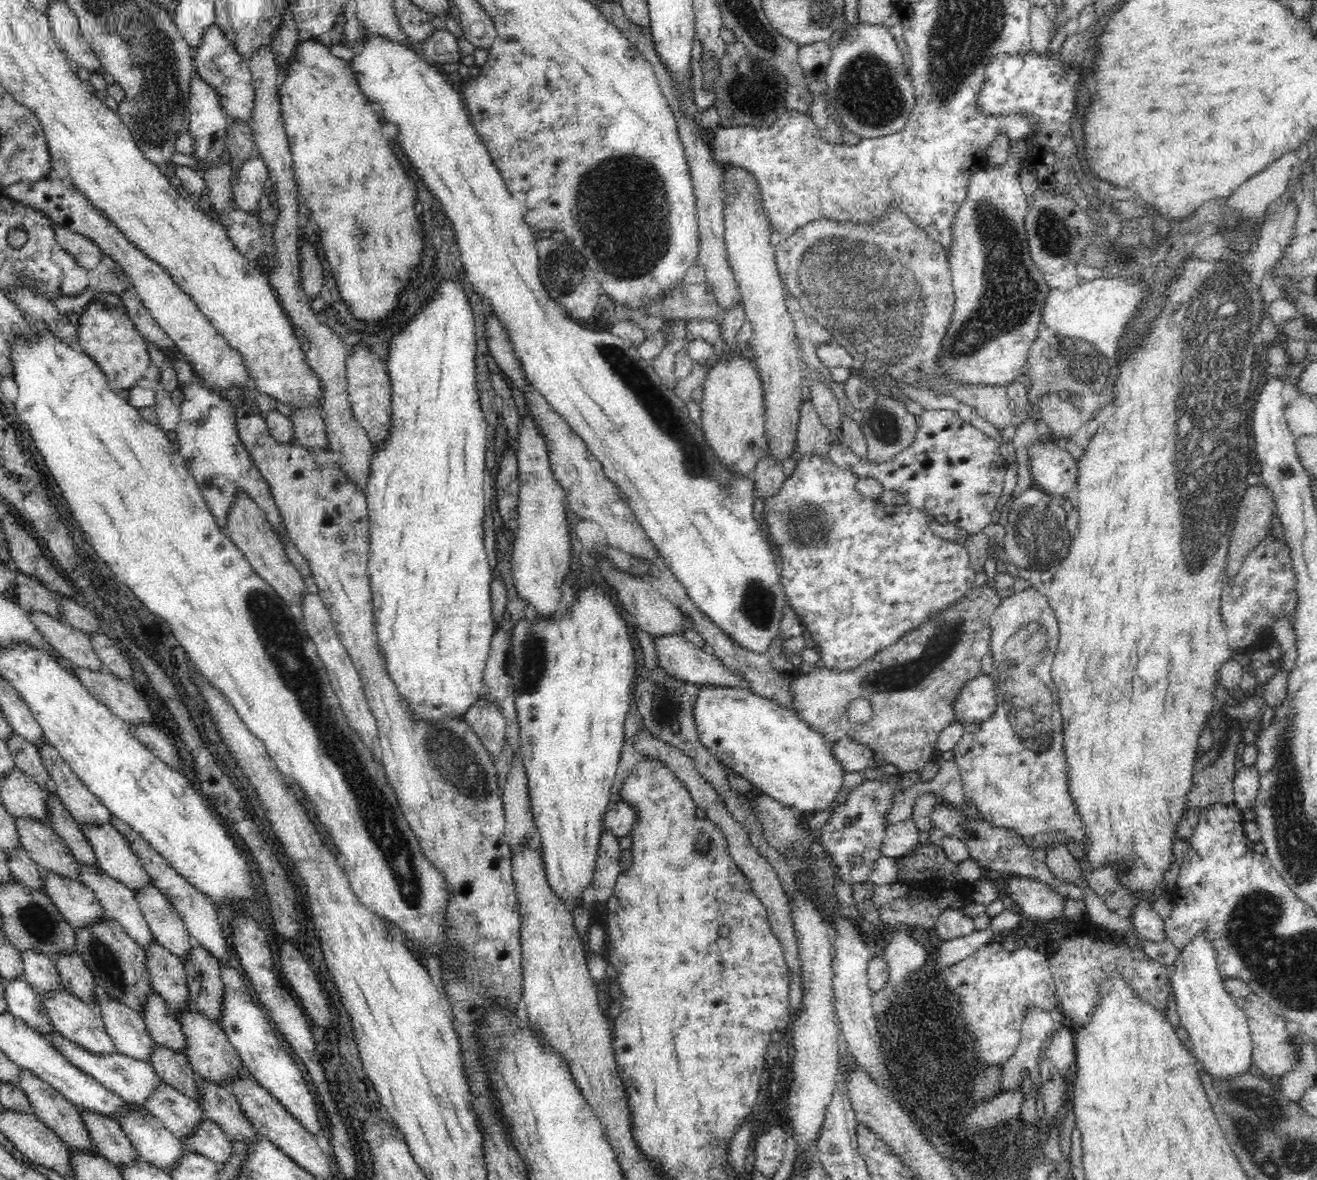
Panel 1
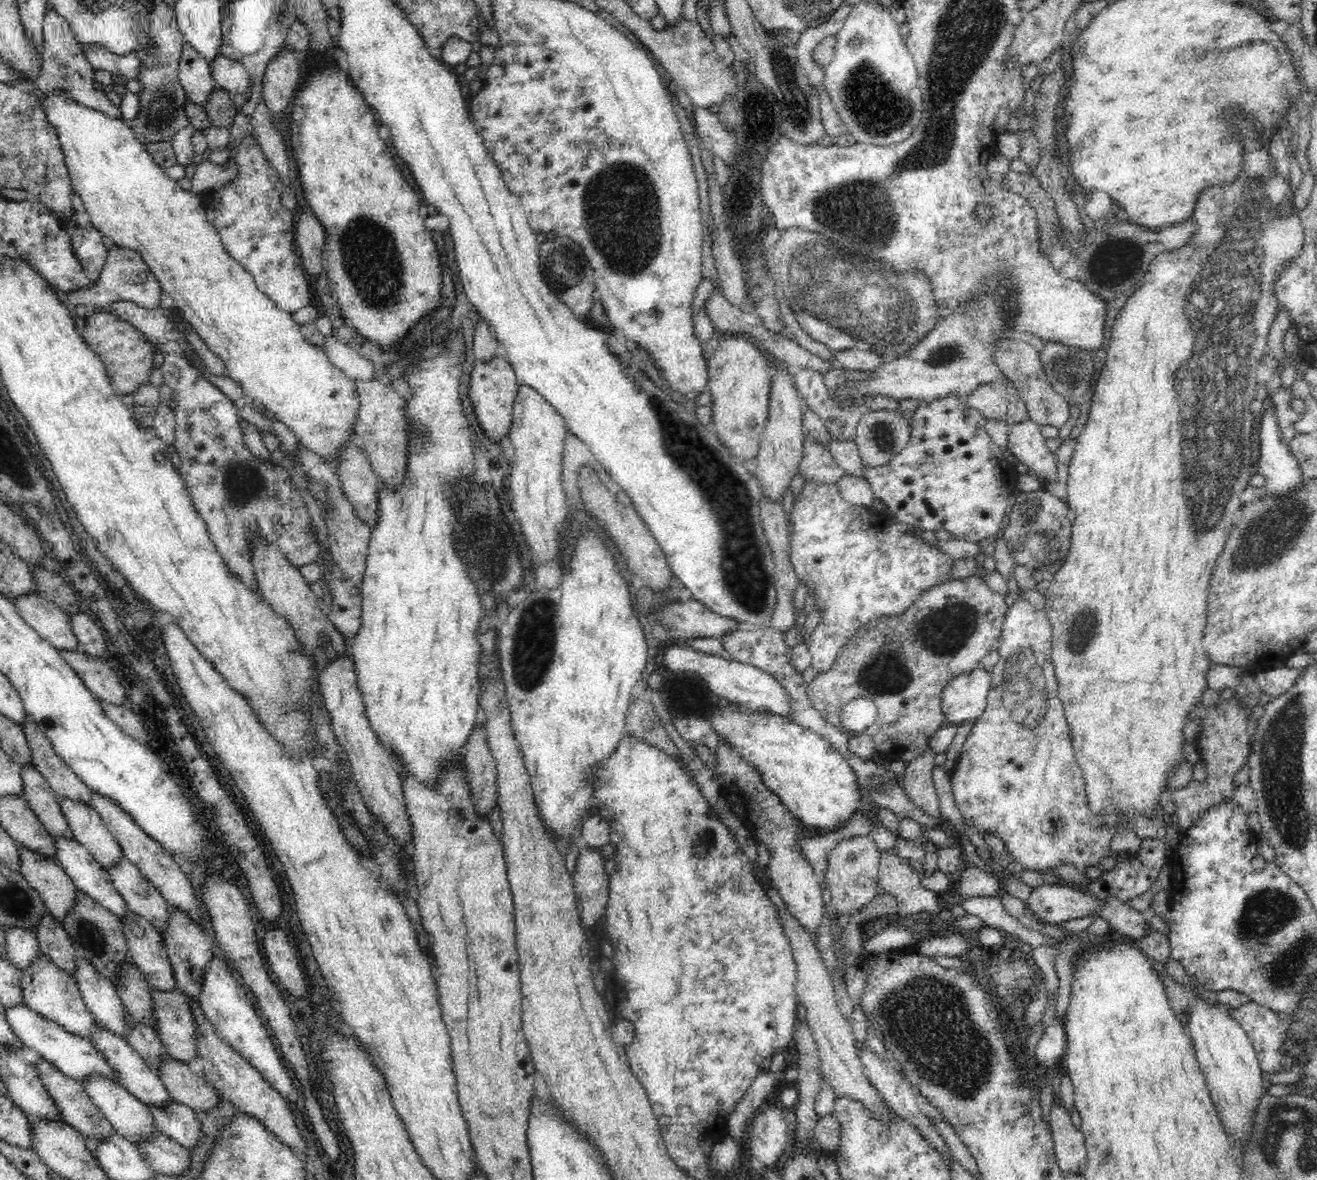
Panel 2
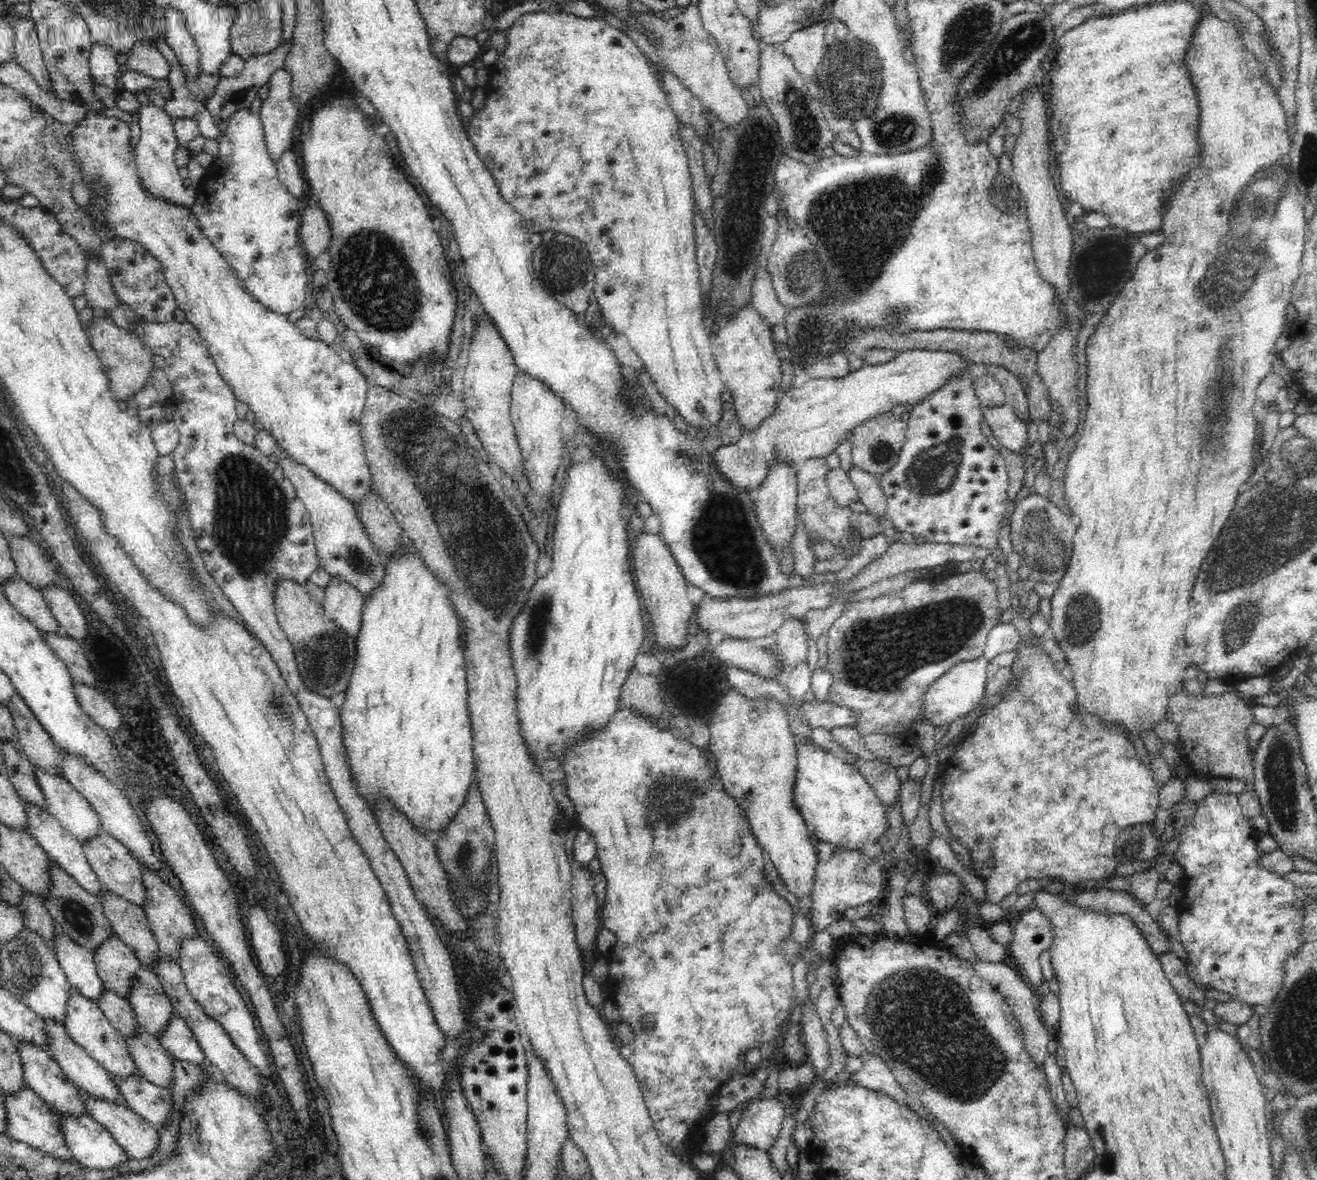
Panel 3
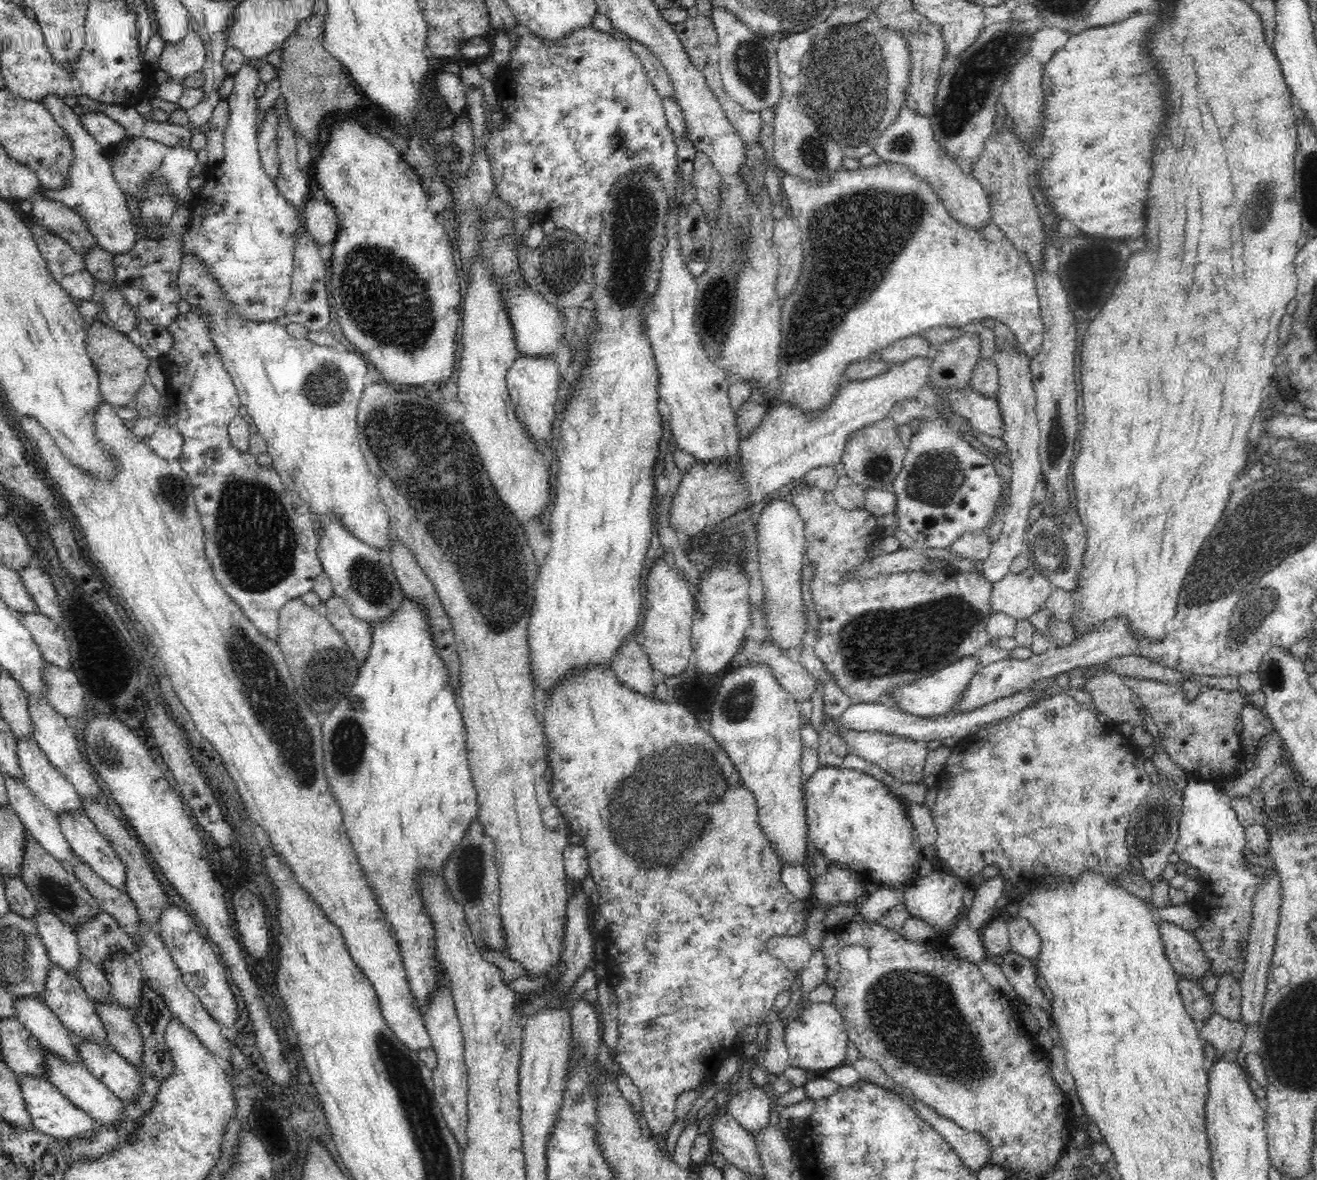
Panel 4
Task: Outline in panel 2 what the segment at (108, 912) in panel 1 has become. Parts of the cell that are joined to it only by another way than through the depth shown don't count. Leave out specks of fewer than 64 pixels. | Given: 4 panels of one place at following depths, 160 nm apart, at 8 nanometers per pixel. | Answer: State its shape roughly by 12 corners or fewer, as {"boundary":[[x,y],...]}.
{"boundary":[[52,836],[77,890],[112,914],[129,908],[110,873],[76,839]]}

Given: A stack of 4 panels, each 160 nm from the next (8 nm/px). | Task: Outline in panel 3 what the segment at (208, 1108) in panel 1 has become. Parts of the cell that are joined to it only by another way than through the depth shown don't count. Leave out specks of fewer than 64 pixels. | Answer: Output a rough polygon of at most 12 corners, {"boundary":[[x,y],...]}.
{"boundary":[[143,1029],[126,1038],[142,1077],[170,1089],[173,1056]]}

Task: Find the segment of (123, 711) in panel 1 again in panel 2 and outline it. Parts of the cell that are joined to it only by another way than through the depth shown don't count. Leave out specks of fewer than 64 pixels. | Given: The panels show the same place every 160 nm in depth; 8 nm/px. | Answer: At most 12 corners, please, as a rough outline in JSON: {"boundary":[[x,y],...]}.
{"boundary":[[60,649],[94,697],[125,707],[126,690],[105,660]]}

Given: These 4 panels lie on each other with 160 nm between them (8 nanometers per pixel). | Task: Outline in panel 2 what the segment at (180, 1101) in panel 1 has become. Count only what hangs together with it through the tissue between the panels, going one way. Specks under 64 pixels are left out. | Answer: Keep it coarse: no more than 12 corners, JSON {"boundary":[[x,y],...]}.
{"boundary":[[96,1024],[92,1045],[147,1106],[174,1097],[128,1040]]}

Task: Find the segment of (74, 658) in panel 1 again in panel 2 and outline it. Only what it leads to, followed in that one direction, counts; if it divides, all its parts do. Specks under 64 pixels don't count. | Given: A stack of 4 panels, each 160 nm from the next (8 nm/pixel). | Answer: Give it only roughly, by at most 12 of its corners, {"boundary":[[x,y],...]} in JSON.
{"boundary":[[39,593],[14,600],[18,614],[57,649],[77,650],[68,615]]}

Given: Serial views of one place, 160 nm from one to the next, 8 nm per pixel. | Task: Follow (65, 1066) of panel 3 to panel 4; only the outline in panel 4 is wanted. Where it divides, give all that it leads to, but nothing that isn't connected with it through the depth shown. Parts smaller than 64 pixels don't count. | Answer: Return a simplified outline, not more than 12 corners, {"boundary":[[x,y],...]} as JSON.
{"boundary":[[16,996],[16,1018],[62,1060],[81,1062],[77,1036],[43,999]]}

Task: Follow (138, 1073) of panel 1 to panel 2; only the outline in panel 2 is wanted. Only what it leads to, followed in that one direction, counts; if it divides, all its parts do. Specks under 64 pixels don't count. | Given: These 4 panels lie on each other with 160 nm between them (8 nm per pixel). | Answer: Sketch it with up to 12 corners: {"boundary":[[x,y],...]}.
{"boundary":[[4,1006],[10,1031],[65,1075],[118,1082],[92,1041],[28,1006]]}

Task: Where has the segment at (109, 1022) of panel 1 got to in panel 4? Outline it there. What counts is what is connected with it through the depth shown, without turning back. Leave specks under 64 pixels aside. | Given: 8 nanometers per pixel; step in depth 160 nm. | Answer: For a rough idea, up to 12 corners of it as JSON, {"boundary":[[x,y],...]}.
{"boundary":[[41,908],[34,920],[51,962],[75,973],[74,928]]}

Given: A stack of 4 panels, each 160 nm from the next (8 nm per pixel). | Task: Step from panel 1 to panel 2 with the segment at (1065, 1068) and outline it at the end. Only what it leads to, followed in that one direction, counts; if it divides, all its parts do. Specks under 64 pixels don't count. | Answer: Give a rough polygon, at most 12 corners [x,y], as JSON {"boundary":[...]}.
{"boundary":[[1057,1018],[1035,1049],[1038,1065],[1061,1066],[1066,1031]]}

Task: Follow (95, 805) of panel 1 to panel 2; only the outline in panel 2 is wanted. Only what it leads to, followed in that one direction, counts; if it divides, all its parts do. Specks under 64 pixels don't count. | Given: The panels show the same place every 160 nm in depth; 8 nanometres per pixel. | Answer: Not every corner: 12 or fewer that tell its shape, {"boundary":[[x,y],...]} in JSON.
{"boundary":[[31,717],[22,724],[34,767],[62,798],[92,807],[92,791]]}

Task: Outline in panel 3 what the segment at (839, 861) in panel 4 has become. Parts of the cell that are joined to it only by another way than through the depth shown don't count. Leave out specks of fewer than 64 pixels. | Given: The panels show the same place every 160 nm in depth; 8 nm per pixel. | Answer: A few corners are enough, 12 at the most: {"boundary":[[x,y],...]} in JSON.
{"boundary":[[795,737],[793,803],[838,849],[878,844],[887,807],[852,764]]}

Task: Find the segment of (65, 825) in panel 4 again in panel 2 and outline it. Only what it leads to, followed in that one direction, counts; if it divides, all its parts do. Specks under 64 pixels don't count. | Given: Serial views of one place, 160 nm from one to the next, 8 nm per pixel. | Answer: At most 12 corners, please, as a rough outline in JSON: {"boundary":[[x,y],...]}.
{"boundary":[[123,857],[108,868],[129,910],[162,935],[168,901]]}

